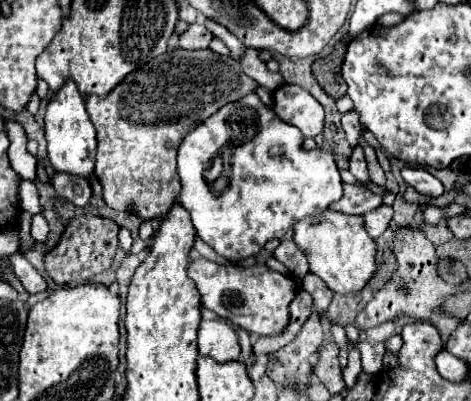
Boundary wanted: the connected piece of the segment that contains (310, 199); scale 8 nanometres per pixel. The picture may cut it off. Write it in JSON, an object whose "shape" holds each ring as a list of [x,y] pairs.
{"shape":[[[255,92],[223,106],[183,138],[177,152],[177,172],[183,186],[179,200],[191,214],[199,238],[227,260],[255,256],[267,240],[283,238],[303,216],[327,210],[343,194],[333,154],[321,148],[305,150],[303,134],[295,126],[283,124]]]}

